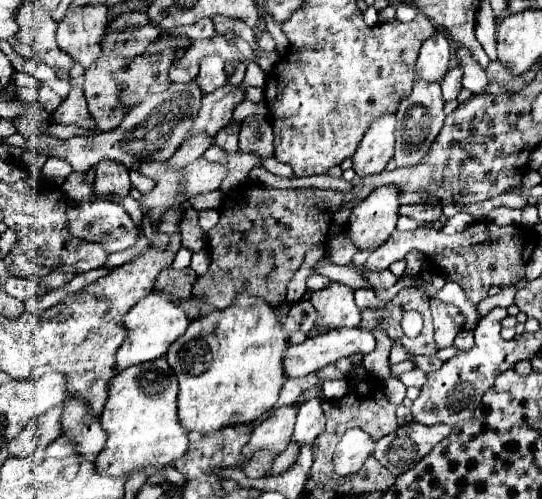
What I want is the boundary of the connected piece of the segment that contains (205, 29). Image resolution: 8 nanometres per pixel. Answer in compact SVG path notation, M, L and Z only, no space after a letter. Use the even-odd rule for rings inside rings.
M203 18L194 25L175 28L175 34L185 34L194 40L208 39L216 35L214 24L210 18Z

